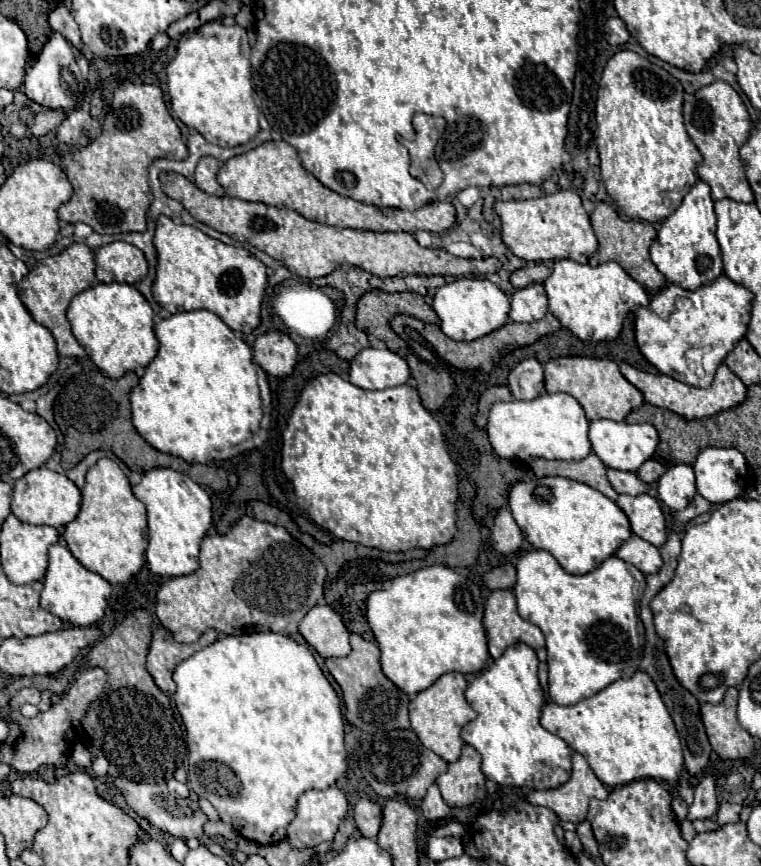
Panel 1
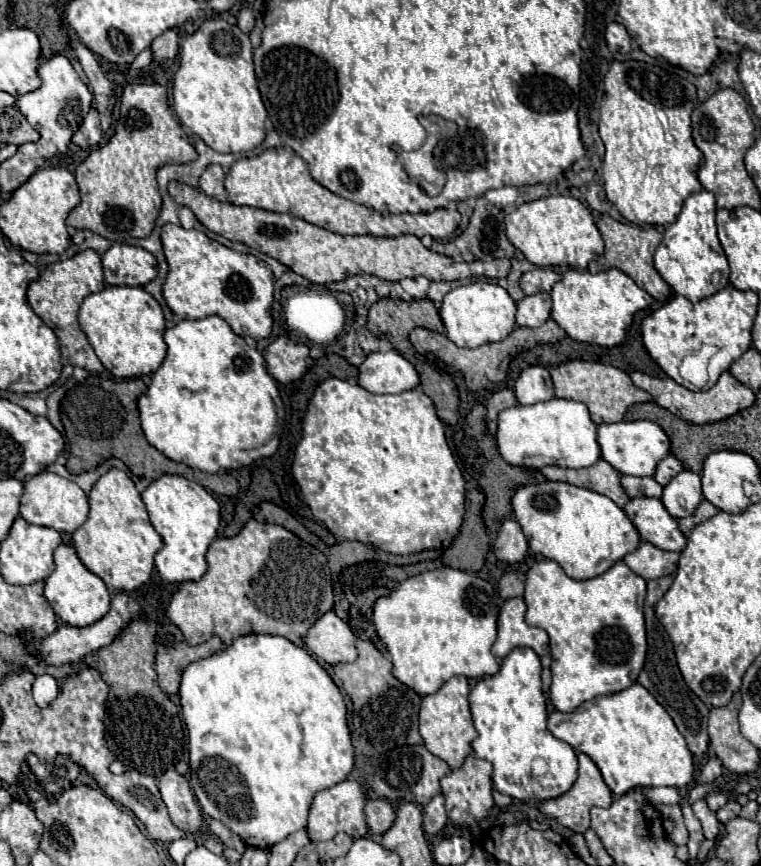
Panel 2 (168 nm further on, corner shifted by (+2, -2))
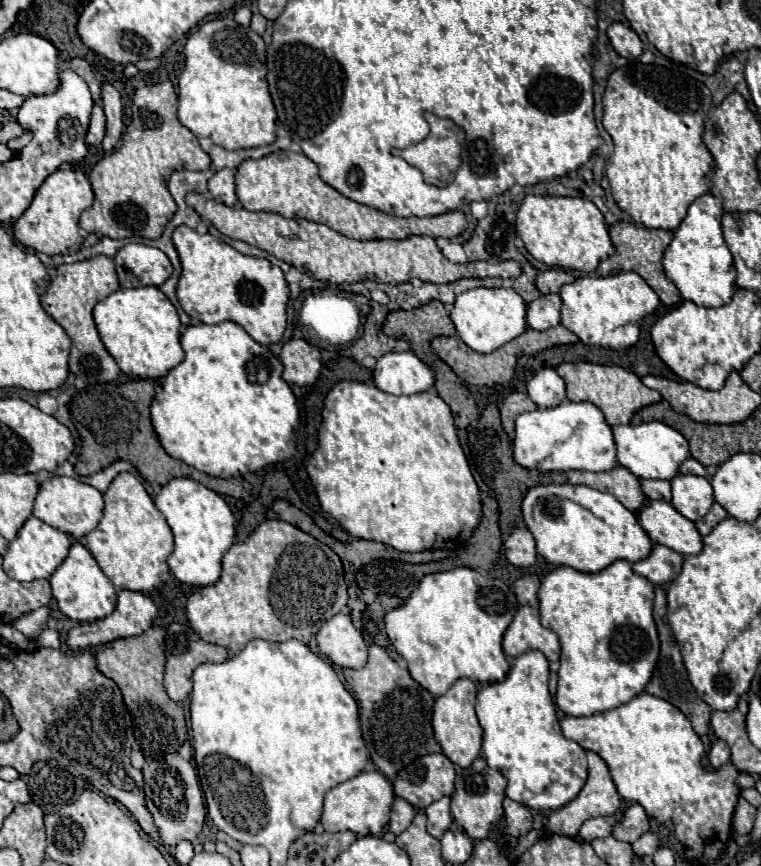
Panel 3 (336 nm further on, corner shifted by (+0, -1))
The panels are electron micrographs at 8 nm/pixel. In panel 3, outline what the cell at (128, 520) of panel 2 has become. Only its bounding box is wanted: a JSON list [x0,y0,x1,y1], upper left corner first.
[86,472,174,592]

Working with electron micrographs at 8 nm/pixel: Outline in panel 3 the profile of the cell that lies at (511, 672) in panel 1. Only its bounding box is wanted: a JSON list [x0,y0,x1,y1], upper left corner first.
[476,650,588,810]

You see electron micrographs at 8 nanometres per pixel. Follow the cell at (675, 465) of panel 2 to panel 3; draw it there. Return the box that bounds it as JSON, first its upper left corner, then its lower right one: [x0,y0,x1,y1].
[680,458,710,476]

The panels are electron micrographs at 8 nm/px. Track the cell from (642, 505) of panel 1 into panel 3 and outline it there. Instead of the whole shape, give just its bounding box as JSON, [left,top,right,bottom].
[638,502,702,556]

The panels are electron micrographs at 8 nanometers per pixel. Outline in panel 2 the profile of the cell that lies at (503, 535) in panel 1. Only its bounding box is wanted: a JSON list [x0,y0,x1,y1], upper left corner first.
[494,519,528,563]

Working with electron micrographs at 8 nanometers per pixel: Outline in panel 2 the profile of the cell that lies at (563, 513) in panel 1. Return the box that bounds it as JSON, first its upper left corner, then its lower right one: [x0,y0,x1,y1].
[512,481,640,579]

